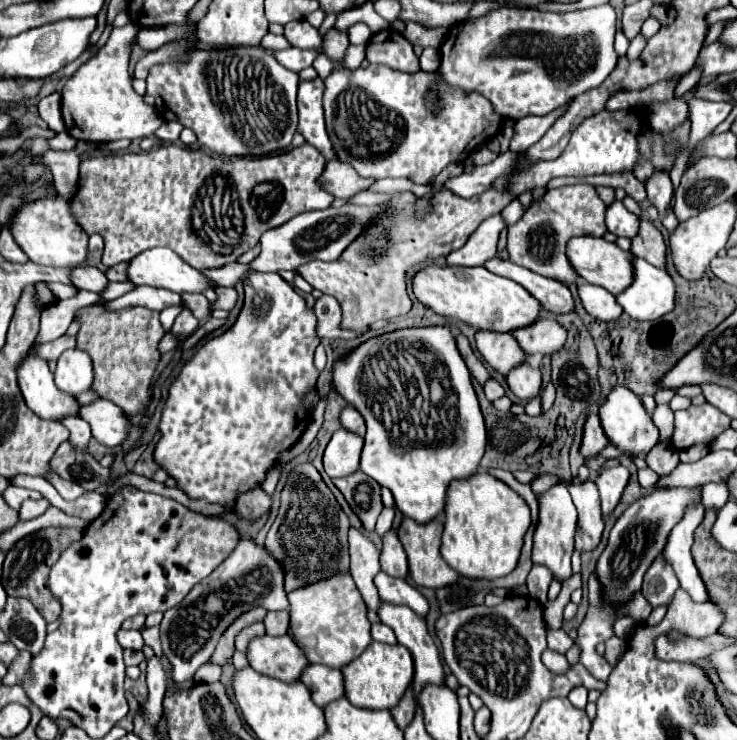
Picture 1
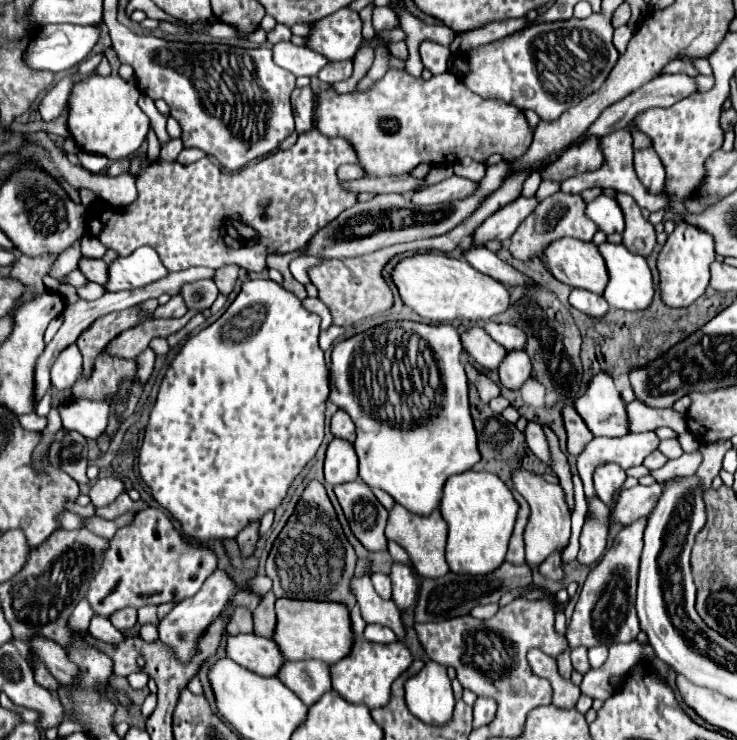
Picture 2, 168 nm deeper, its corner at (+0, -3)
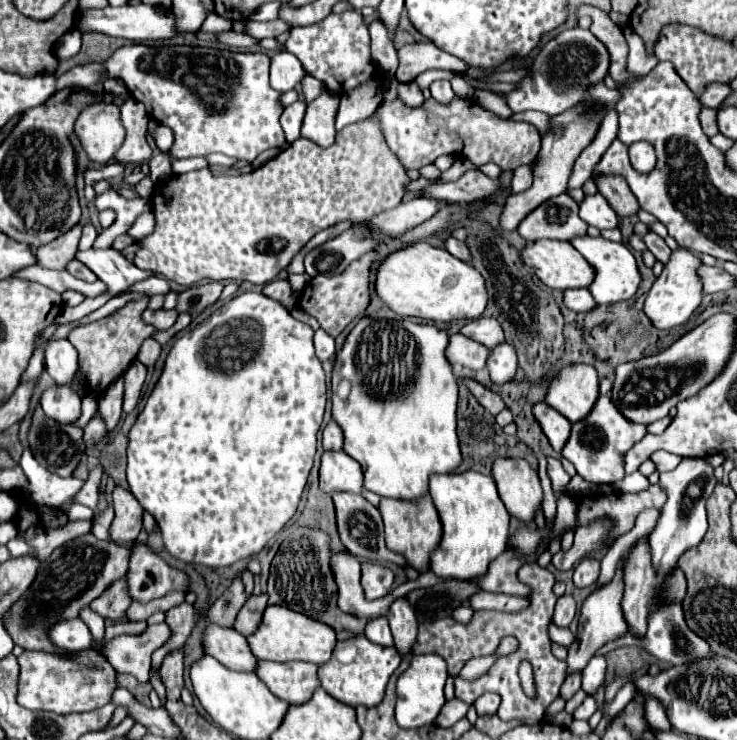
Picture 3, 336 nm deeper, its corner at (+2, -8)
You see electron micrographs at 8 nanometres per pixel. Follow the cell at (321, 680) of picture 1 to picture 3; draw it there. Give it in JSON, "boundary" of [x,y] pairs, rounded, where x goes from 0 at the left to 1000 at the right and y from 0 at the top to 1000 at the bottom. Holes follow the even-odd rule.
{"boundary":[[[353,893],[347,912],[374,942],[391,947],[393,953],[410,953],[421,947],[429,928],[434,928],[431,899],[426,896]]]}

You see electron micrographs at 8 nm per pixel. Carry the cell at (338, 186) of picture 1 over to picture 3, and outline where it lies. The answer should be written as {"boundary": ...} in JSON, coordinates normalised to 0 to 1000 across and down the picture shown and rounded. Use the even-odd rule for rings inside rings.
{"boundary":[[[635,228],[621,245],[613,247],[583,247],[570,264],[611,272],[611,274],[638,274],[659,269],[673,255],[673,245],[659,239],[651,228]]]}

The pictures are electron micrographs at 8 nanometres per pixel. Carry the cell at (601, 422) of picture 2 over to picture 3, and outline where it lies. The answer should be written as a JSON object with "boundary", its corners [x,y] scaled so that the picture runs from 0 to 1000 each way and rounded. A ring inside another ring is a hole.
{"boundary":[[[773,493],[763,499],[744,523],[741,545],[760,555],[771,569],[784,572],[801,561],[814,531],[814,509],[801,493]]]}

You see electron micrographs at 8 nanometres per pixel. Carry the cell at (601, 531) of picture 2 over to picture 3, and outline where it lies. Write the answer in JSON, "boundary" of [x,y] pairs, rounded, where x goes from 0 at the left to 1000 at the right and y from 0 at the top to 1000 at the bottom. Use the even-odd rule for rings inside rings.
{"boundary":[[[790,755],[779,769],[779,788],[784,793],[803,791],[814,777],[814,761],[809,755]]]}

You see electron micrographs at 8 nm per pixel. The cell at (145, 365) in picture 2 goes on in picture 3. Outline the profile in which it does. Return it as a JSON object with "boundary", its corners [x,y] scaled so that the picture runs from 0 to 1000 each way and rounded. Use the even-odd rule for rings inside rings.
{"boundary":[[[187,485],[168,504],[168,555],[179,555],[190,539],[190,528],[198,512],[198,493]]]}

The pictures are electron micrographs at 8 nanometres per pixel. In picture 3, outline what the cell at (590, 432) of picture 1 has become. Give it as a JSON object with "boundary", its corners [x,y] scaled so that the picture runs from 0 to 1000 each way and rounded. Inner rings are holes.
{"boundary":[[[727,545],[725,547],[725,561],[733,569],[735,582],[746,593],[746,601],[752,604],[752,609],[760,612],[773,593],[776,572],[765,561],[760,561],[754,553],[749,553],[744,545]]]}

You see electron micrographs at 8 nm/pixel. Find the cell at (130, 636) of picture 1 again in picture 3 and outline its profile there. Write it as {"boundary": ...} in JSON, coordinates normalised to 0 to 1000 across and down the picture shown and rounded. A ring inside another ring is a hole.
{"boundary":[[[95,836],[95,839],[81,839],[71,855],[71,866],[92,880],[106,880],[106,877],[119,877],[128,866],[122,850],[114,845],[111,836]]]}

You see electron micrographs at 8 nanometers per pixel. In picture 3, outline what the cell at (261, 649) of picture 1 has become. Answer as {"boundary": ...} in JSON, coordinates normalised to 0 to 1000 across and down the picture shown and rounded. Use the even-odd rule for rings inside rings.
{"boundary":[[[285,842],[280,847],[277,872],[280,872],[280,885],[293,888],[301,899],[307,899],[315,907],[345,909],[350,901],[350,891],[339,880],[334,861],[328,861],[318,850],[307,850]]]}

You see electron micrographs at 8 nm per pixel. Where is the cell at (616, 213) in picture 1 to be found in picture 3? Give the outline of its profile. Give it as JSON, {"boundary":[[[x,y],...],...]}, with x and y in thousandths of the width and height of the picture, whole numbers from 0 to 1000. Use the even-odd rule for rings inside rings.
{"boundary":[[[814,261],[798,264],[787,274],[787,296],[795,299],[798,304],[820,312],[820,309],[836,309],[839,307],[839,291],[833,282],[820,272]]]}

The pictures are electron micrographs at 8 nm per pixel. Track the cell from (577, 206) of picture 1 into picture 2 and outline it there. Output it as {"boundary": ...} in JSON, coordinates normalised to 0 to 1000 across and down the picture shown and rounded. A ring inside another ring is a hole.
{"boundary":[[[754,259],[749,265],[744,265],[741,270],[735,270],[727,284],[711,297],[706,300],[703,311],[695,316],[692,322],[692,341],[697,349],[703,351],[719,351],[725,346],[735,346],[741,332],[757,322],[765,319],[776,319],[776,322],[803,322],[809,316],[809,303],[803,297],[795,295],[792,289],[792,270],[787,262],[765,262],[765,259]]]}

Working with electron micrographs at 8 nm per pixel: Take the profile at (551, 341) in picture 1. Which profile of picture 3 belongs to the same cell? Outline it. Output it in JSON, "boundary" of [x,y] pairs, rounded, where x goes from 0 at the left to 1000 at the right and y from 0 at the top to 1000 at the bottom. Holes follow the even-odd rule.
{"boundary":[[[651,428],[649,434],[632,436],[624,450],[635,453],[638,458],[643,458],[643,461],[649,461],[649,464],[654,464],[654,466],[659,466],[662,472],[670,472],[673,466],[678,466],[678,464],[687,461],[684,447],[681,447],[681,442],[676,439],[676,434],[659,431],[659,428]]]}

